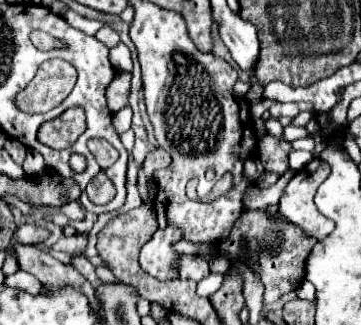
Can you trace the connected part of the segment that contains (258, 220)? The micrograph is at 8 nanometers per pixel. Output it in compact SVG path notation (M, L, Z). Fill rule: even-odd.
M247 210L245 214L241 214L233 224L229 238L223 242L239 242L243 238L247 240L247 244L251 244L249 248L253 256L259 258L259 270L265 270L265 274L258 273L265 288L264 304L277 301L279 296L295 290L301 284L305 276L305 260L315 246L313 238L307 238L299 228L291 226L283 218L271 218L265 210Z

